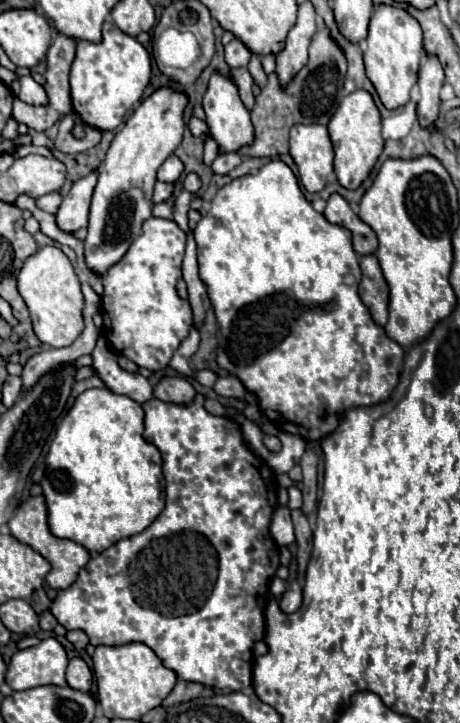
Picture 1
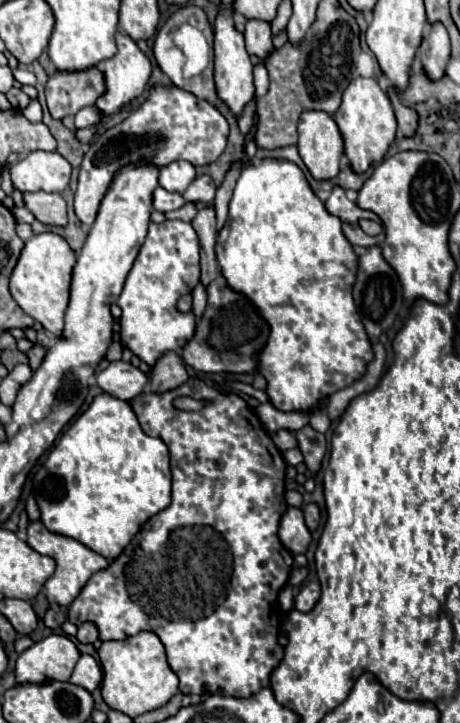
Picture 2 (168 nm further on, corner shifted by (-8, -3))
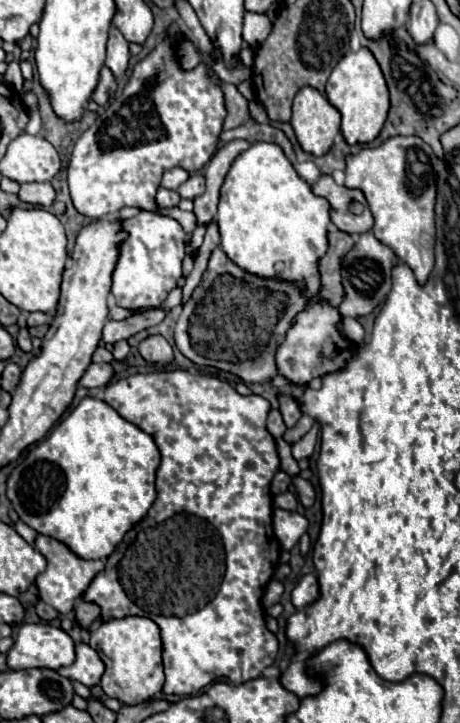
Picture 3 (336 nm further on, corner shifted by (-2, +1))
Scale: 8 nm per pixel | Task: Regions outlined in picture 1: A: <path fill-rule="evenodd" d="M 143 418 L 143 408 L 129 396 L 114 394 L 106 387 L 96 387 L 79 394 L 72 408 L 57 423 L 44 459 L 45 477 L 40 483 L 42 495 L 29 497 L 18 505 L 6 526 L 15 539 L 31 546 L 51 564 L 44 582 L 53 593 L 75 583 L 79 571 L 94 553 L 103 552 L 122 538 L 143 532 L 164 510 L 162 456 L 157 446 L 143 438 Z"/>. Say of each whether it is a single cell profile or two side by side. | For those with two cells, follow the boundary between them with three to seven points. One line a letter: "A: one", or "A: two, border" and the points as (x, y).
A: two, border (42, 495), (46, 506), (48, 529), (57, 537), (72, 539), (80, 543), (92, 554)

